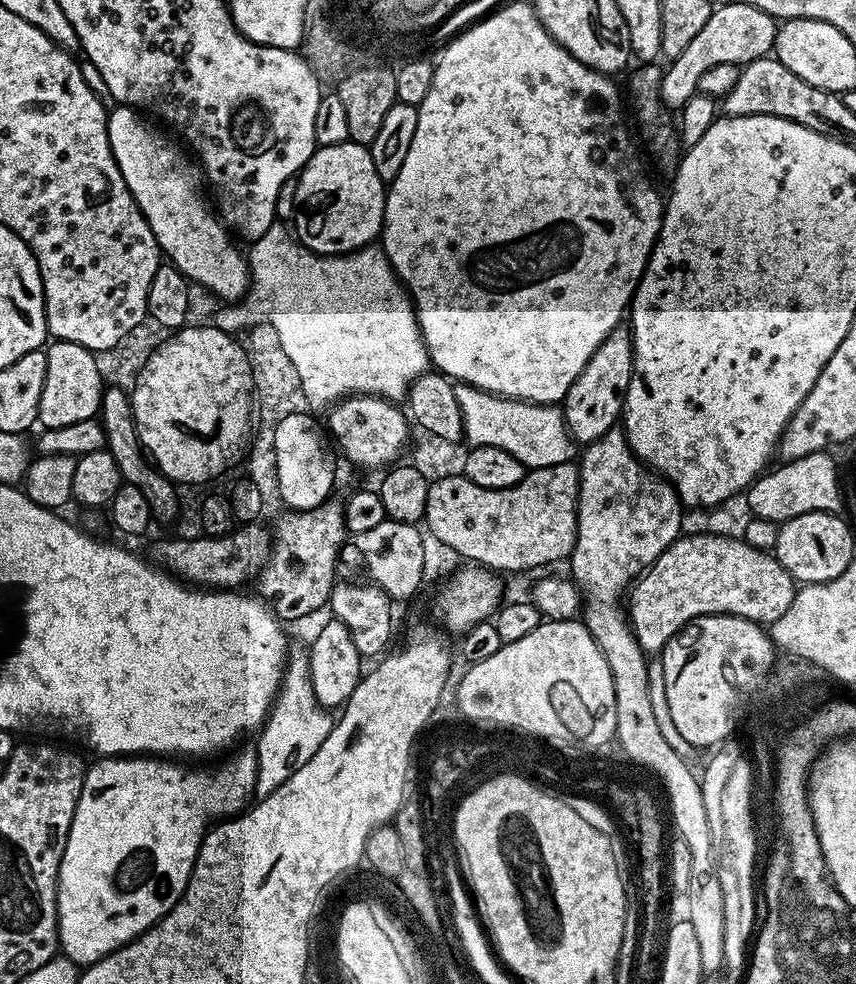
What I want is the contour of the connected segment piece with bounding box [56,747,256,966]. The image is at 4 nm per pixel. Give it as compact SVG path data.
M251 747L244 748L237 756L229 758L225 764L217 766L213 772L187 772L175 764L172 758L157 758L152 754L135 756L110 756L95 761L97 764L87 769L82 782L82 794L74 810L74 822L66 838L66 846L60 863L60 873L56 883L56 905L58 906L58 930L60 931L59 951L77 966L87 966L98 962L114 950L136 939L149 928L153 928L160 919L180 900L180 895L188 888L188 879L192 876L192 867L200 852L206 833L209 831L211 816L231 818L241 811L253 799L256 791L256 754Z

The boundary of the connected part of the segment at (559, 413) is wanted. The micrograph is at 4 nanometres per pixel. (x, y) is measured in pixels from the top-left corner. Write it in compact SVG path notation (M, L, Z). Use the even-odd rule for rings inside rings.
M459 382L455 383L455 398L462 410L465 441L471 447L498 446L530 470L565 464L573 457L574 442L568 433L564 413L557 405L507 400Z

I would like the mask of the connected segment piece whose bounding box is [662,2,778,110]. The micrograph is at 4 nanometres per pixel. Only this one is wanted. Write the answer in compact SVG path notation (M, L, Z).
M747 2L724 4L721 8L720 5L713 7L710 18L706 18L706 26L702 26L702 31L691 40L690 46L686 46L686 50L682 50L682 54L671 57L669 64L672 65L667 65L664 68L664 77L662 78L664 104L670 110L683 108L686 102L690 102L692 96L697 95L698 78L702 78L702 74L706 74L706 70L711 70L713 66L718 66L719 63L743 66L750 63L751 60L765 59L775 49L777 27L778 21L775 16L766 14L762 10L750 6Z

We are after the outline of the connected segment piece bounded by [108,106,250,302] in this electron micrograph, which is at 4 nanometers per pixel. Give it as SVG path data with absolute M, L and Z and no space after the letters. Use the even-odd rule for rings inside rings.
M116 106L113 109L108 112L108 141L118 162L118 170L140 207L141 214L146 218L161 253L183 276L187 276L192 284L201 284L203 288L208 288L221 301L239 301L247 293L250 283L248 261L245 253L240 253L232 245L233 237L219 215L204 205L204 196L200 193L202 172L197 161L179 143L171 144L162 133L155 132L150 125L144 124L143 118L140 117L143 115L137 109L127 106Z

